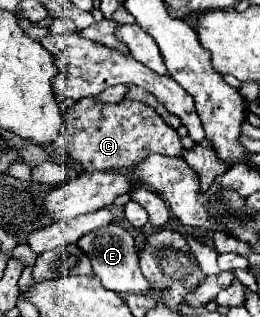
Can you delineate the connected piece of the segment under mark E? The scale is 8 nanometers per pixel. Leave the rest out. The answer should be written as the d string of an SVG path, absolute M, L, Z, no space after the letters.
M112 223L102 229L96 229L92 233L86 233L78 247L90 257L94 275L100 277L102 285L114 293L134 293L134 295L146 295L150 291L150 283L144 279L138 267L138 253L134 249L134 237L122 229L120 225Z

